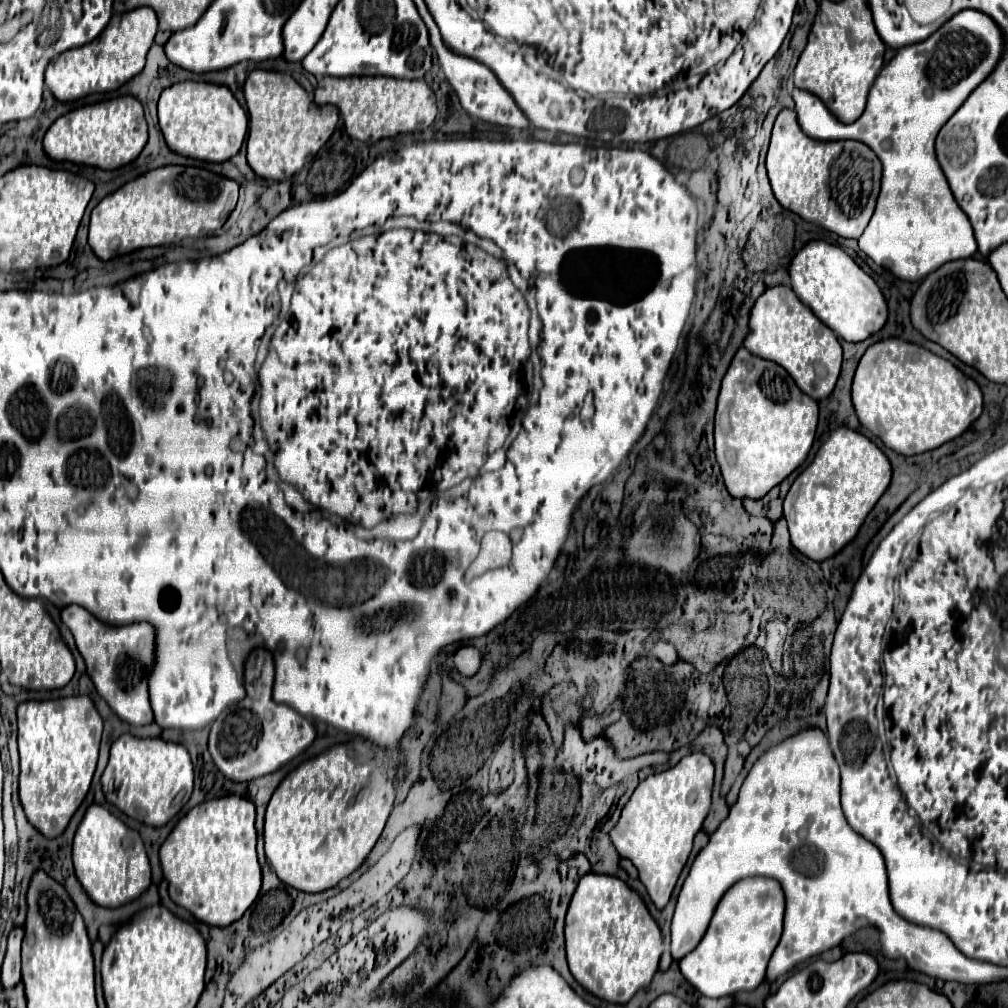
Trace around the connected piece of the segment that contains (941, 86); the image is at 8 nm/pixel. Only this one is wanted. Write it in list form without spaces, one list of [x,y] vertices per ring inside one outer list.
[[[962,10],[952,16],[944,26],[940,26],[930,38],[918,44],[910,44],[900,48],[896,56],[882,68],[876,82],[870,88],[868,106],[864,114],[852,122],[844,124],[824,106],[824,102],[806,92],[806,90],[792,90],[792,98],[796,102],[798,124],[804,134],[816,140],[860,140],[868,144],[880,158],[884,166],[882,176],[882,190],[878,196],[876,212],[866,226],[864,234],[858,238],[858,246],[864,254],[868,254],[878,266],[890,270],[896,278],[908,282],[920,282],[926,274],[934,272],[938,266],[950,260],[964,260],[976,252],[976,240],[972,226],[952,196],[948,180],[936,160],[934,140],[940,128],[948,122],[948,118],[964,104],[964,100],[978,88],[996,68],[1004,54],[1004,34],[1000,26],[980,10]]]

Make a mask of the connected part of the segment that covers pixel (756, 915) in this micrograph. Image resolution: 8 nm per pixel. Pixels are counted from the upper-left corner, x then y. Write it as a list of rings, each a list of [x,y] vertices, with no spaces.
[[[756,876],[736,882],[720,900],[700,944],[680,960],[684,978],[708,998],[756,990],[782,936],[784,892],[778,880]]]

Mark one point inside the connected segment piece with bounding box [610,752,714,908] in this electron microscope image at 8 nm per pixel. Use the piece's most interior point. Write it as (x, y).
(657, 827)

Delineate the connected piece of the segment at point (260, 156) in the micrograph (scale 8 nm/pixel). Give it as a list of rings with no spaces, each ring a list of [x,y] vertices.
[[[254,70],[244,82],[246,108],[250,116],[248,128],[248,164],[262,176],[272,180],[288,180],[304,166],[310,154],[316,154],[332,136],[340,121],[332,104],[318,106],[306,90],[286,72]]]

